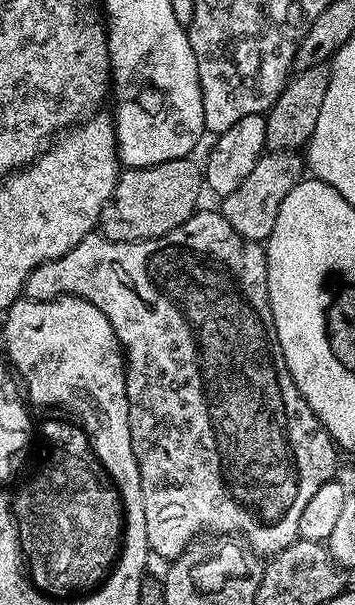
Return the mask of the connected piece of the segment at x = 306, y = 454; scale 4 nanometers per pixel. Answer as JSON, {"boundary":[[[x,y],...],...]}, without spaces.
{"boundary":[[[205,207],[199,208],[193,213],[188,220],[180,223],[180,227],[176,227],[172,231],[168,231],[162,237],[156,239],[148,239],[147,241],[108,241],[102,236],[101,232],[95,231],[88,234],[80,243],[76,243],[76,247],[72,247],[72,251],[68,251],[58,259],[52,259],[46,263],[40,263],[40,267],[36,267],[28,275],[24,297],[27,301],[50,301],[54,297],[79,297],[88,303],[92,303],[103,315],[108,319],[108,323],[112,323],[112,331],[116,331],[118,342],[122,344],[124,356],[126,359],[126,394],[128,395],[128,423],[130,424],[130,434],[132,435],[132,451],[136,455],[136,463],[140,467],[140,488],[144,491],[144,523],[148,531],[148,543],[150,544],[151,553],[156,555],[164,555],[171,559],[178,557],[192,544],[199,540],[203,535],[238,535],[234,533],[243,533],[247,537],[248,548],[251,553],[257,553],[263,559],[269,559],[275,553],[284,551],[284,547],[288,547],[293,541],[299,540],[298,524],[300,523],[300,515],[304,512],[304,506],[308,504],[308,499],[312,499],[312,494],[316,491],[316,487],[324,487],[324,483],[335,480],[338,469],[339,450],[336,448],[333,439],[328,435],[328,431],[320,423],[320,419],[312,411],[312,407],[308,407],[308,403],[304,399],[304,395],[300,395],[300,391],[296,387],[296,383],[292,379],[292,375],[288,371],[288,367],[284,363],[284,355],[280,351],[280,343],[276,335],[276,327],[272,319],[272,311],[268,303],[268,267],[266,266],[266,250],[257,241],[249,241],[240,236],[236,231],[232,231],[232,223],[228,223],[228,219],[222,217],[221,212]]]}

